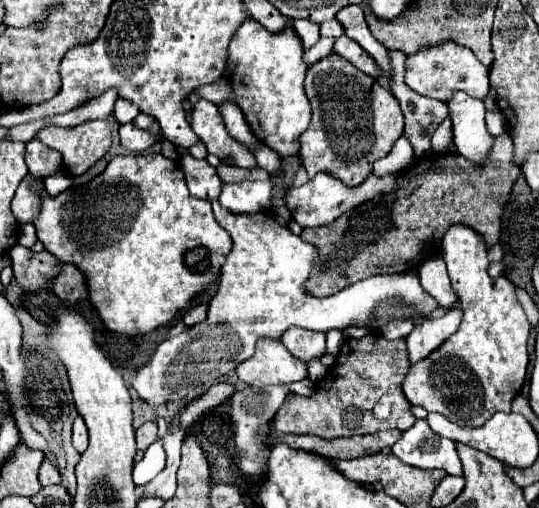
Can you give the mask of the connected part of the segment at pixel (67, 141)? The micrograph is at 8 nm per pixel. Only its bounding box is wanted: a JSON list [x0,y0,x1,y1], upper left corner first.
[36,119,112,175]

